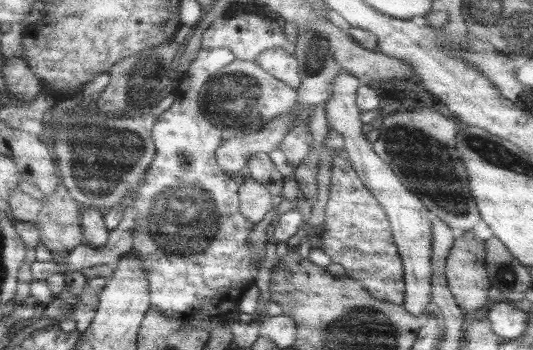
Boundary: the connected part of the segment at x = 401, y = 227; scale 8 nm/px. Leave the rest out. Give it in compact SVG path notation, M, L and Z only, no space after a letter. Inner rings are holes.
M339 70L331 80L330 96L324 103L327 122L333 131L337 131L344 139L343 150L349 155L352 168L356 171L363 185L373 194L377 203L383 208L392 231L394 244L397 246L404 269L405 297L402 307L409 315L421 318L431 307L430 293L432 284L432 220L436 217L424 203L405 184L395 177L393 170L383 161L367 142L363 134L361 111L356 104L356 91L360 81L345 70Z

